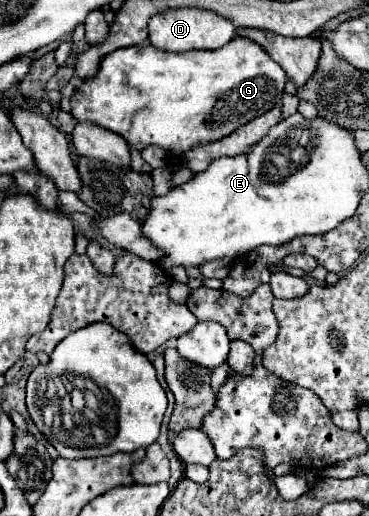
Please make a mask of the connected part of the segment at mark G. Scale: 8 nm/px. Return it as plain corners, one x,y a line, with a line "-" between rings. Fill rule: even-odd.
236,36
230,44
218,50
196,50
186,54
170,54
146,42
142,46
128,46
108,54
102,60
98,74
90,82
84,80
80,90
72,96
72,116
78,122
94,122
106,130
114,130
136,150
156,144
174,156
182,156
194,144
220,140
268,112
284,94
284,82
284,70
256,42
242,36

